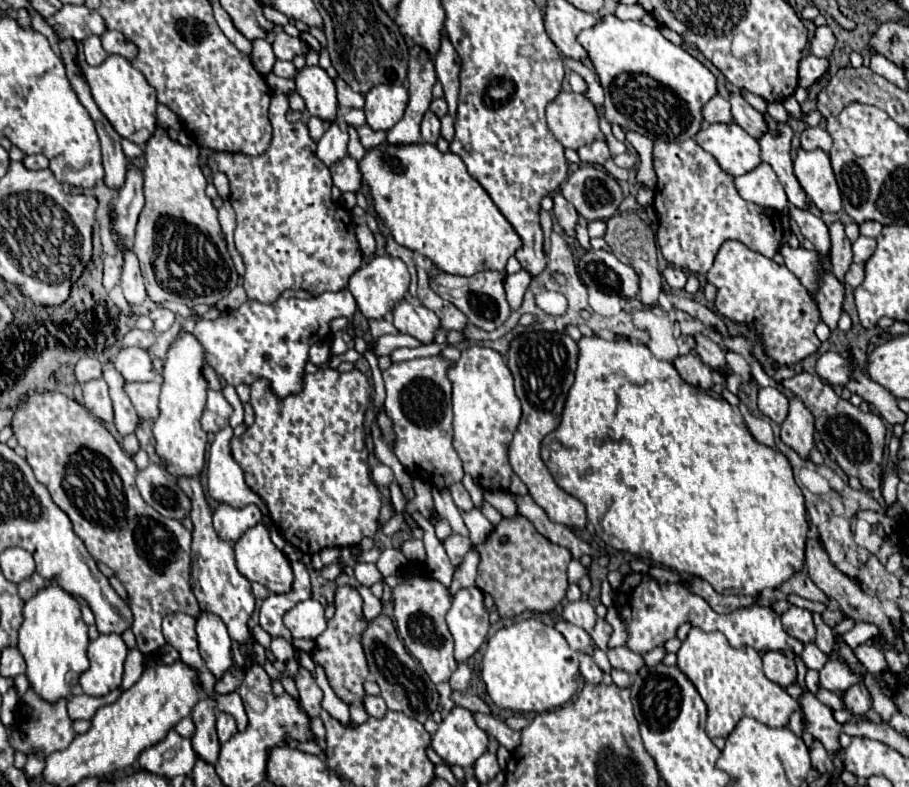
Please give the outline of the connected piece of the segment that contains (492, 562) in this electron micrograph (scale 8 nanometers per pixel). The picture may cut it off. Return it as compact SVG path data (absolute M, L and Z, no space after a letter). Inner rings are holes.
M516 516L514 520L504 518L498 524L498 528L494 528L494 532L486 538L486 542L480 544L476 550L480 552L476 586L482 592L486 592L494 598L502 618L512 618L512 616L522 614L526 610L530 610L530 612L548 612L556 604L560 604L560 600L564 598L566 588L568 588L566 566L568 566L572 556L566 548L562 548L558 544L552 544L548 538L544 538L524 516Z

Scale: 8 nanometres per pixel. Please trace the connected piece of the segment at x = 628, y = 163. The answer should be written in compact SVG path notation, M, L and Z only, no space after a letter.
M628 150L628 152L620 154L620 156L614 156L612 160L616 162L616 166L626 168L626 170L632 170L636 166L636 162L638 162L638 154L634 150Z

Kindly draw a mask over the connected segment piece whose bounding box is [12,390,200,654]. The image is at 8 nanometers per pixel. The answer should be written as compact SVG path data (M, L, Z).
M58 390L34 392L24 400L22 406L16 408L12 428L18 444L26 448L26 462L32 466L36 480L48 488L52 500L68 514L76 536L84 542L92 558L98 558L108 568L112 568L116 578L124 584L128 592L128 606L134 614L132 630L136 636L136 648L142 654L156 654L166 646L162 636L162 620L172 612L196 616L200 610L190 588L190 532L178 520L164 518L142 500L134 484L138 474L134 460L118 446L106 426L88 414L86 408L74 398Z

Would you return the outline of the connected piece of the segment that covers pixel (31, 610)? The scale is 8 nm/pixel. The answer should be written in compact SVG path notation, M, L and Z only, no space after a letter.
M56 580L32 596L22 610L22 626L18 632L18 650L26 660L26 676L30 686L48 702L66 698L74 692L76 678L88 668L88 626L82 620L80 602L68 594Z

